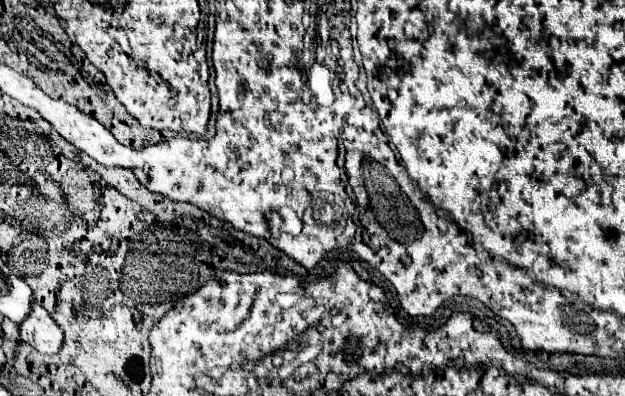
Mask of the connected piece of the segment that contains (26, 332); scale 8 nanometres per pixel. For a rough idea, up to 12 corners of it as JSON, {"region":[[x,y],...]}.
{"region":[[38,303],[20,337],[42,355],[64,345],[64,331]]}

